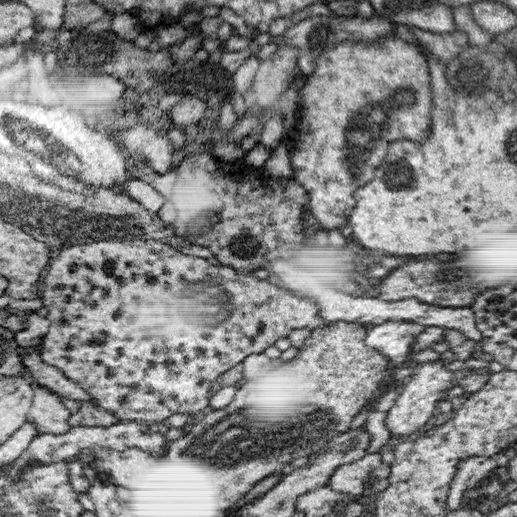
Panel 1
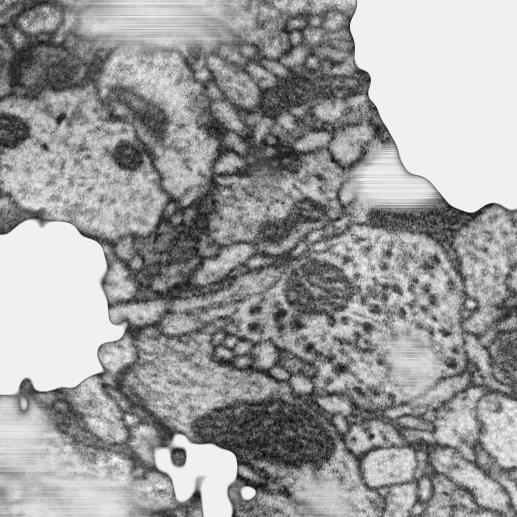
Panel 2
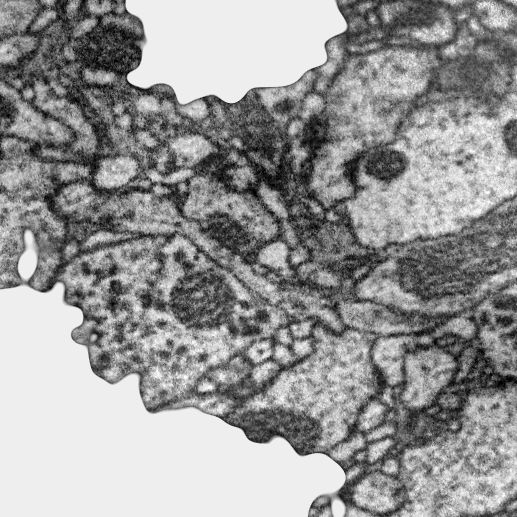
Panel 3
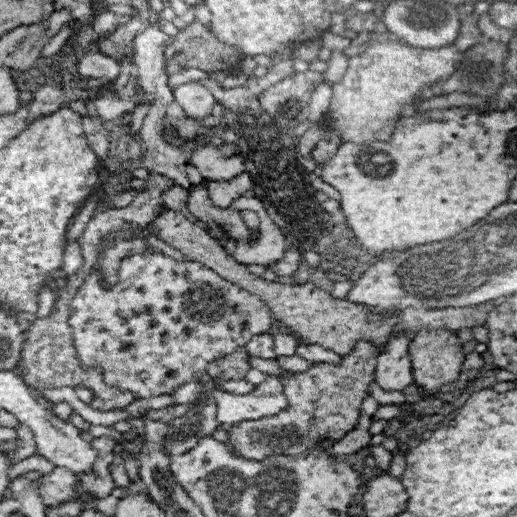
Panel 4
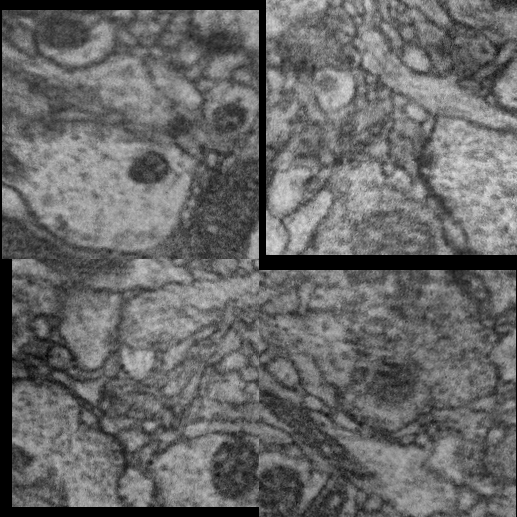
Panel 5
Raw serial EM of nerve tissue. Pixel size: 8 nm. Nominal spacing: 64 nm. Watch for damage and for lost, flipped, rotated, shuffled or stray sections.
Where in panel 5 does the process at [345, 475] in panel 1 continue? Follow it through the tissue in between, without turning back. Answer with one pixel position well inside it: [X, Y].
[133, 489]

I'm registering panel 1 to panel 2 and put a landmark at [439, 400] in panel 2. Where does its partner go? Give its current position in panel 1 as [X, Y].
[69, 393]

